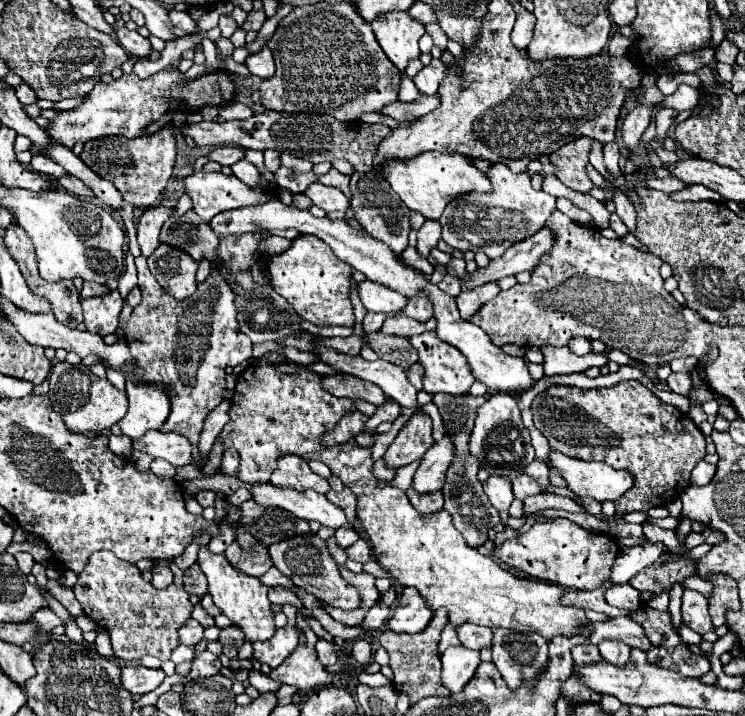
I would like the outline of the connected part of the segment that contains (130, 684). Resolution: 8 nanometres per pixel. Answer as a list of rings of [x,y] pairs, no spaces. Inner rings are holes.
[[[128,663],[120,667],[120,683],[130,693],[148,693],[154,691],[164,679],[162,669],[148,669],[138,663]]]

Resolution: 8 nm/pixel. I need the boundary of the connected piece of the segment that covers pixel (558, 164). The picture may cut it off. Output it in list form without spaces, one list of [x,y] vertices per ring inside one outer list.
[[[580,137],[550,155],[550,163],[556,167],[554,175],[566,187],[570,187],[578,193],[590,193],[590,189],[594,187],[588,173],[586,173],[590,147],[592,147],[592,139]]]

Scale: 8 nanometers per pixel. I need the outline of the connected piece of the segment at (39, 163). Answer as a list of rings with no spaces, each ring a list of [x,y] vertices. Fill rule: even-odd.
[[[34,155],[30,165],[32,165],[32,169],[34,169],[36,173],[50,175],[50,177],[56,177],[56,179],[60,179],[60,177],[68,175],[68,171],[64,171],[64,167],[56,165],[52,159],[48,159],[48,157],[44,157],[44,155]]]

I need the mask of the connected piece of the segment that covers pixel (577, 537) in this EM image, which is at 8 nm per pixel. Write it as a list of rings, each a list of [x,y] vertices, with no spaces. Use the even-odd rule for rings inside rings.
[[[554,519],[552,523],[534,523],[528,533],[506,539],[494,549],[494,555],[508,567],[564,589],[592,591],[610,579],[610,569],[620,547],[616,539],[604,533],[588,533],[570,519]]]

